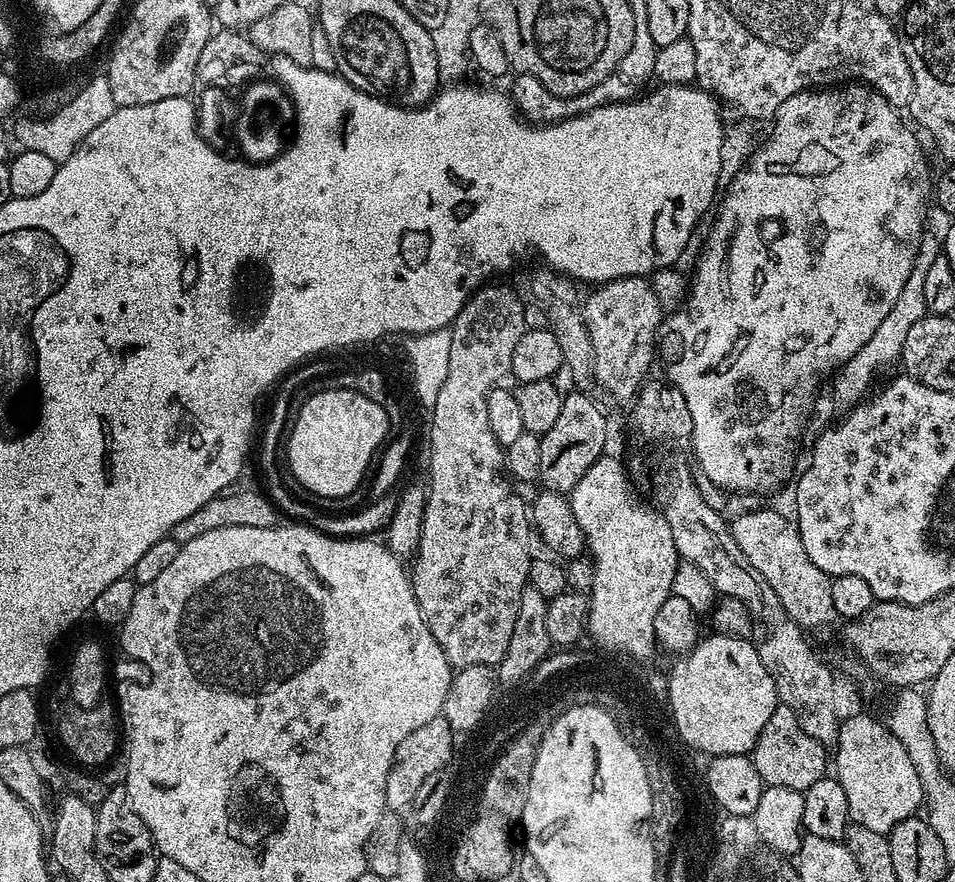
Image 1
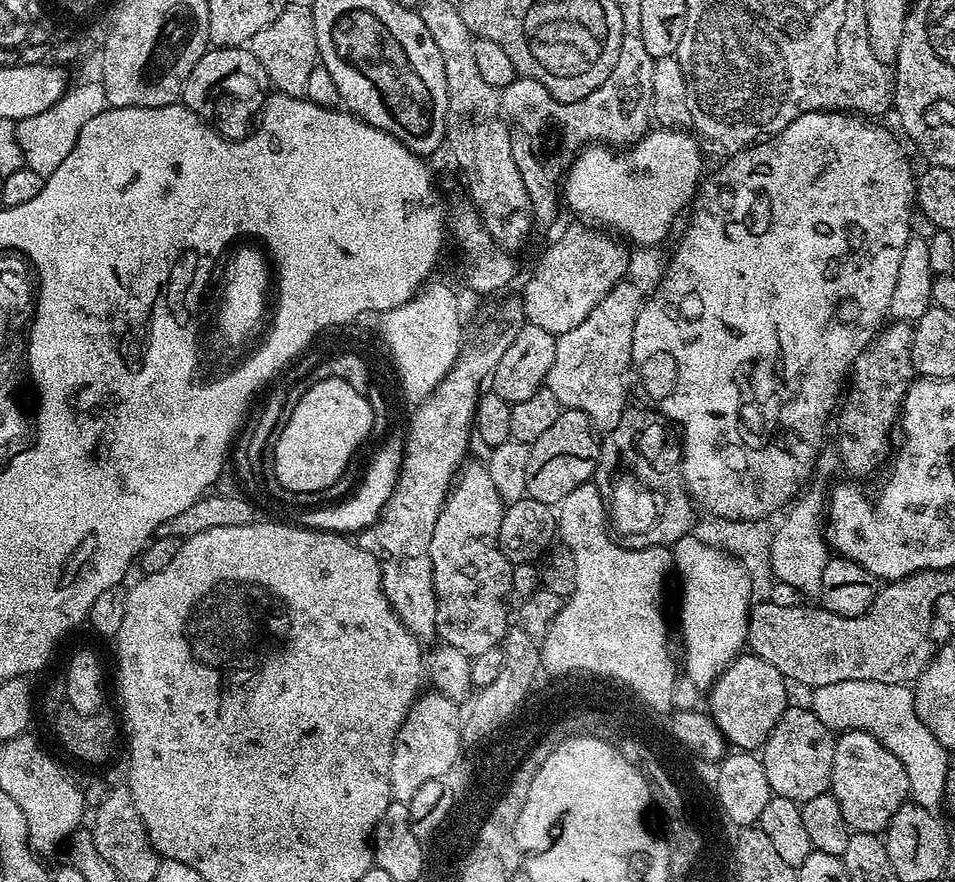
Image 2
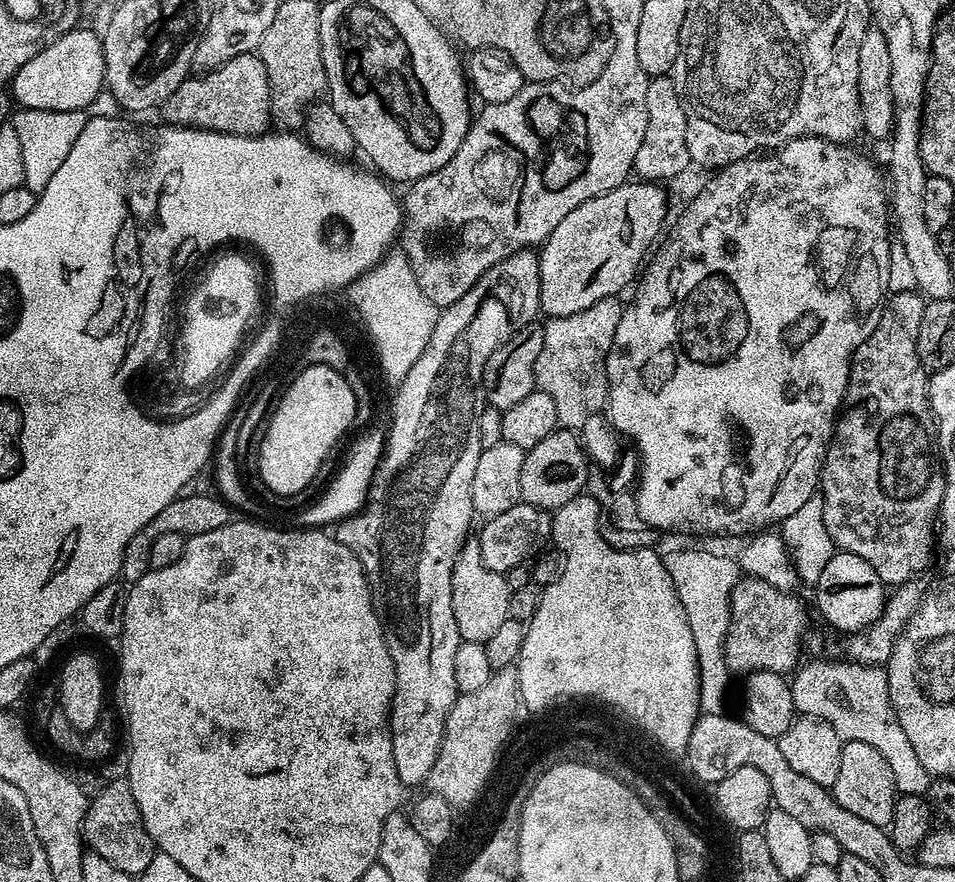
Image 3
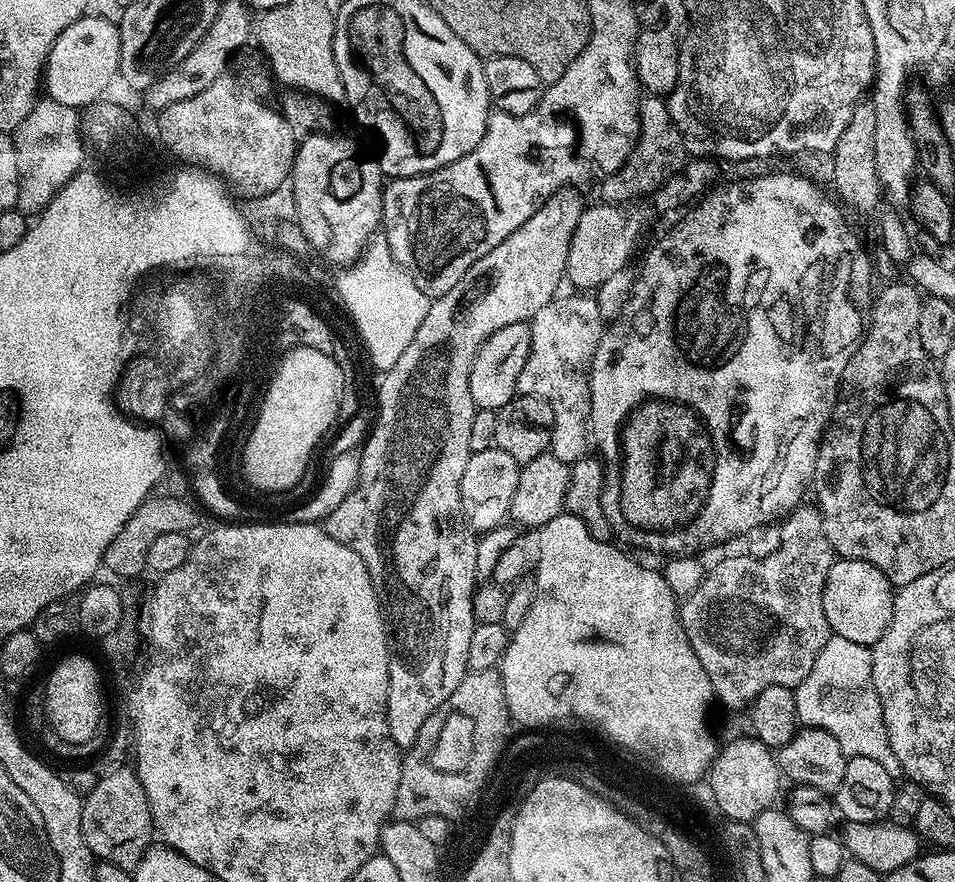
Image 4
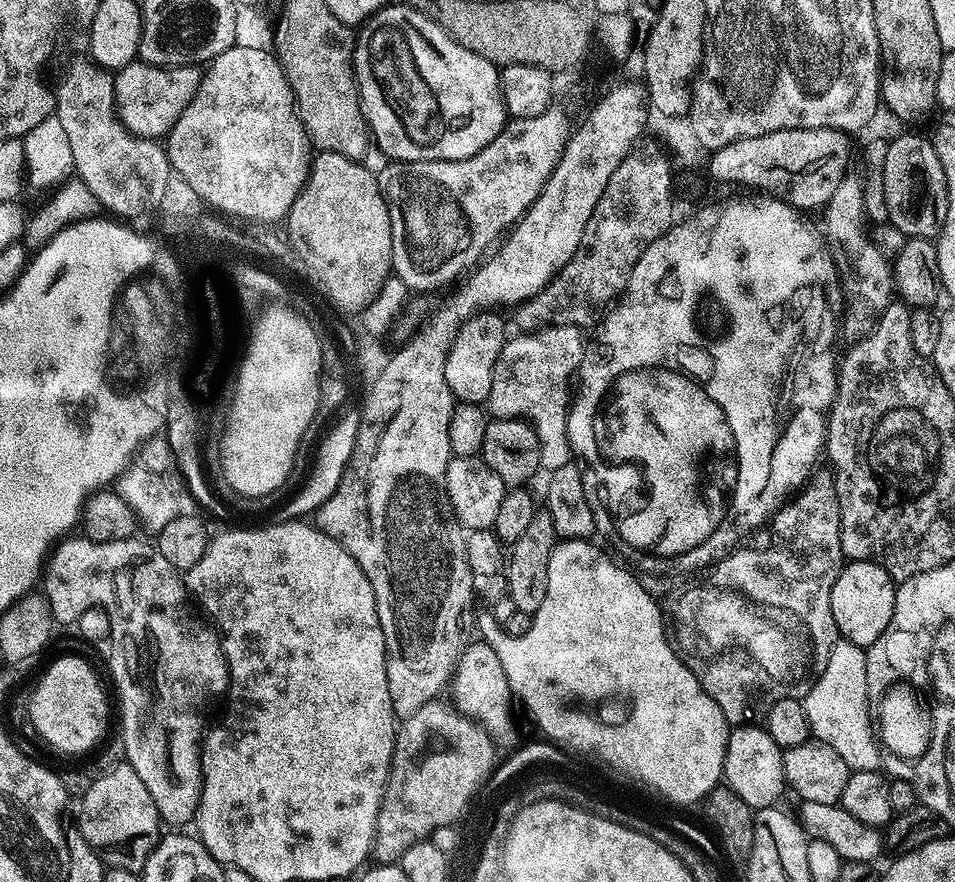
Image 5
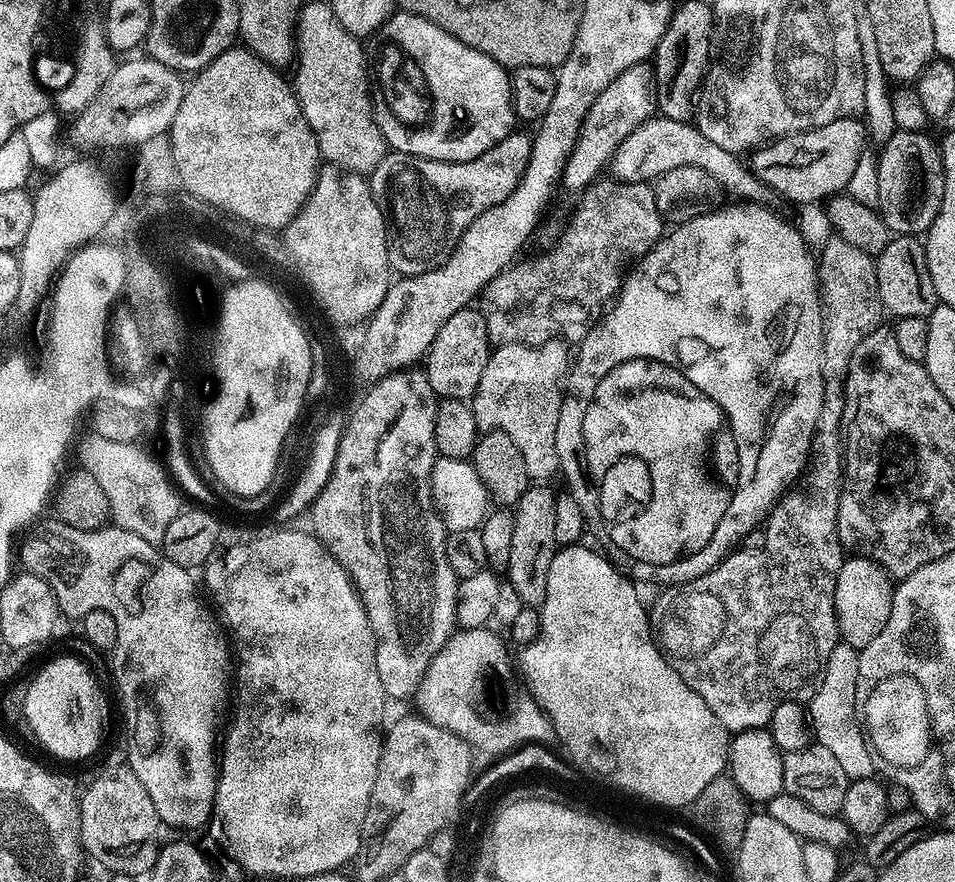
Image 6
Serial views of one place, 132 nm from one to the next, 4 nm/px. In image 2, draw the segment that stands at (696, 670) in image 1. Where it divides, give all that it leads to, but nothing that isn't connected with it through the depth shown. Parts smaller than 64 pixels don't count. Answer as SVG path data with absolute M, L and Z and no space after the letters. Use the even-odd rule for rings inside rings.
M740 654L713 682L706 696L706 712L733 749L760 750L778 718L790 707L787 687L784 675L770 662L751 654Z

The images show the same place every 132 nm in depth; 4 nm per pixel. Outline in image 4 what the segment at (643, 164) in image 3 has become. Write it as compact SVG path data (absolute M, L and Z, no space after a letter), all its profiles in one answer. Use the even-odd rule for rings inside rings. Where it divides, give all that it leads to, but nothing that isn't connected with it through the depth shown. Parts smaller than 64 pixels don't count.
M645 95L640 106L640 136L632 147L628 161L613 176L603 181L603 199L608 202L628 202L624 200L636 200L644 195L647 197L666 183L685 163L684 139L668 109L667 99L663 96Z

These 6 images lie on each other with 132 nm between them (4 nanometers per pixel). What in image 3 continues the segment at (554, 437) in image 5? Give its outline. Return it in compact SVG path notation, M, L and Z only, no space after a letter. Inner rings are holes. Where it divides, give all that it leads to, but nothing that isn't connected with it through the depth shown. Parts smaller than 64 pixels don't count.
M617 297L602 298L586 310L569 316L553 316L543 321L542 354L536 363L536 388L554 398L560 424L568 430L580 430L591 416L605 411L608 398L606 362L614 342L614 330L624 313Z

